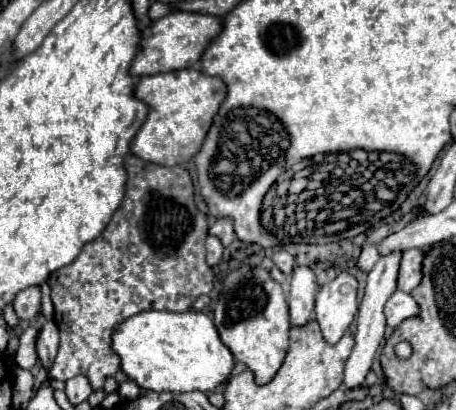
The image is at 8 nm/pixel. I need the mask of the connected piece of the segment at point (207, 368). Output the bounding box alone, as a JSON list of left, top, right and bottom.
[111,311,235,391]

